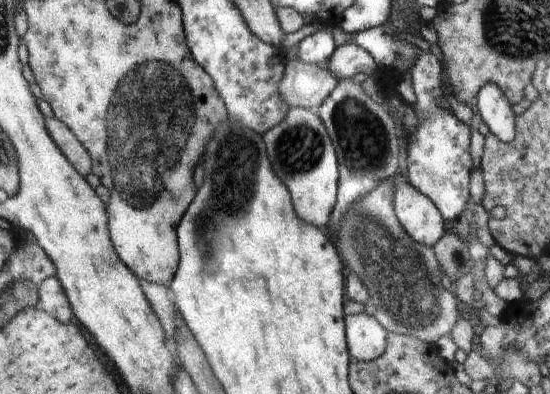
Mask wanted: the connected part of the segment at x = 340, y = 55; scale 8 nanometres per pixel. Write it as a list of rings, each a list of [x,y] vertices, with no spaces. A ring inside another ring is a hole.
[[[355,43],[338,46],[325,66],[335,74],[337,82],[349,80],[360,71],[372,73],[377,68],[369,52]]]

